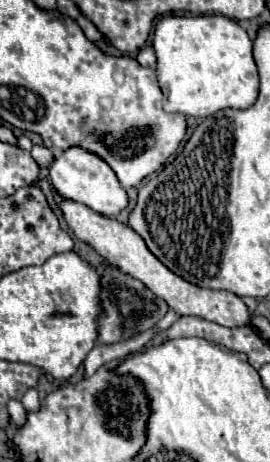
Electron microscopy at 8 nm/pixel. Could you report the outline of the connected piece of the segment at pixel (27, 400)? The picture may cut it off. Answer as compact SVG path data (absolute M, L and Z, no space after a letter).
M30 388L30 390L24 394L24 398L22 398L22 404L24 404L24 408L26 408L28 412L34 412L34 410L38 410L38 408L40 408L38 390L36 390L36 388Z

